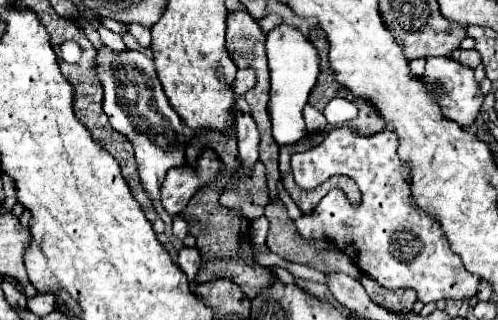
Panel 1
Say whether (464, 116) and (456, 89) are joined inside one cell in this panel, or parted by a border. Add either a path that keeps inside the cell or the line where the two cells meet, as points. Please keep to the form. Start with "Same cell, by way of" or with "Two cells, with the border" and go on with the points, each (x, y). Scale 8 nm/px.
Same cell, by way of (463, 103)

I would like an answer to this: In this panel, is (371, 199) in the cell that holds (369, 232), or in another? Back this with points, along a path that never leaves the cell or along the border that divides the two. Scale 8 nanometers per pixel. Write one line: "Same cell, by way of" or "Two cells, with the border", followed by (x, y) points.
Same cell, by way of (367, 216)

